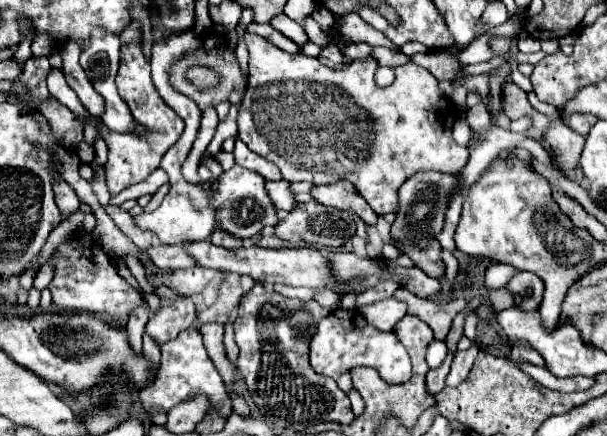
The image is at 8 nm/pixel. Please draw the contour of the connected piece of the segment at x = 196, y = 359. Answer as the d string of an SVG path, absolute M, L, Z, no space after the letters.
M190 327L182 331L176 339L164 343L160 349L162 349L162 363L160 363L156 381L152 387L146 387L144 391L140 391L140 401L144 407L154 408L152 405L156 405L159 408L172 409L176 403L188 401L188 397L194 397L196 393L206 393L210 409L214 407L220 415L232 413L232 399L224 387L224 381L216 365L206 353L202 333L198 327Z

